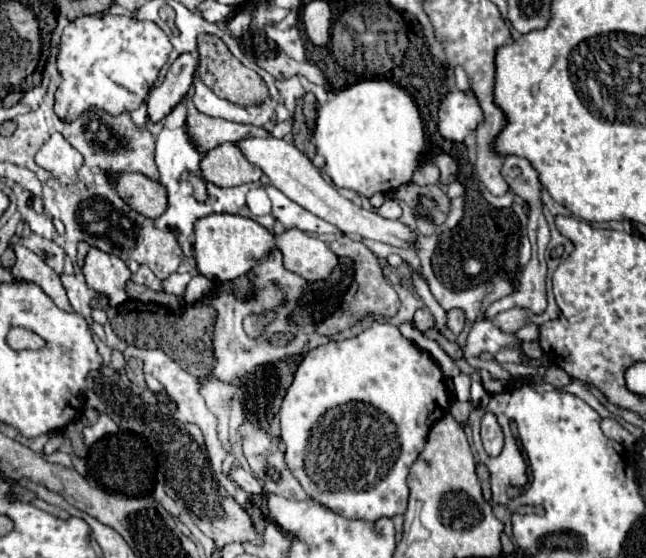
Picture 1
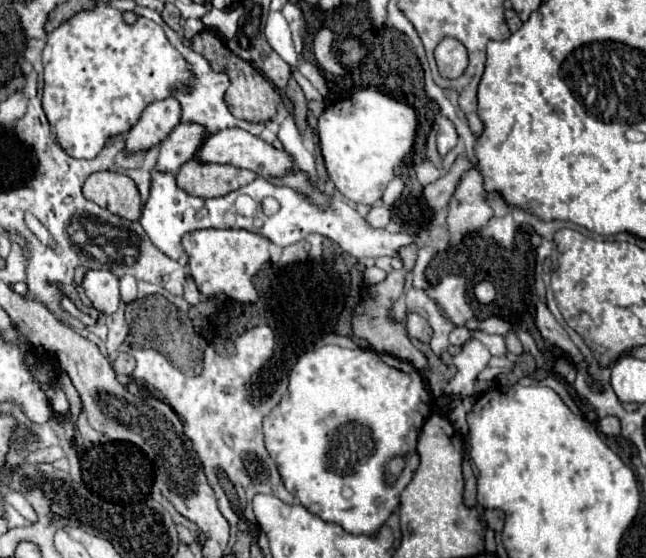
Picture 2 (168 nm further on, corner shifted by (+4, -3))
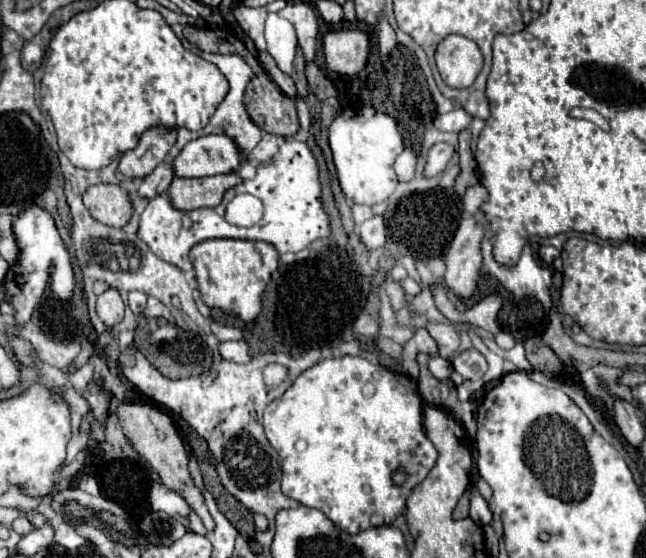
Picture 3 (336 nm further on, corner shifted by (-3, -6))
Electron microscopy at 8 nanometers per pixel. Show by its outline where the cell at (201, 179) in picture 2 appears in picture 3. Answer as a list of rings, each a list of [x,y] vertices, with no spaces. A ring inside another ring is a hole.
[[[218,174],[208,178],[174,178],[166,194],[176,210],[196,210],[204,206],[218,206],[224,192],[238,182],[238,174]]]

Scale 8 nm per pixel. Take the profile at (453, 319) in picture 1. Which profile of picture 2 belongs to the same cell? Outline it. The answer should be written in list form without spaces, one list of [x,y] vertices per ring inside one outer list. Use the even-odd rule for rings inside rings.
[[[455,327],[449,335],[449,343],[451,345],[463,345],[469,337],[471,337],[471,331],[467,327]]]

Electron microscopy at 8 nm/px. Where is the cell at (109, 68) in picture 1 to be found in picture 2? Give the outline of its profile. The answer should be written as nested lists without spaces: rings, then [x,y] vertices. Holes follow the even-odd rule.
[[[97,3],[93,11],[81,11],[73,15],[69,21],[61,23],[49,33],[47,47],[43,49],[43,67],[43,109],[51,123],[51,135],[71,157],[79,159],[93,159],[111,135],[127,133],[149,103],[169,97],[173,89],[191,79],[187,61],[169,43],[157,23],[139,17],[135,25],[127,25],[121,19],[121,11],[105,3]]]

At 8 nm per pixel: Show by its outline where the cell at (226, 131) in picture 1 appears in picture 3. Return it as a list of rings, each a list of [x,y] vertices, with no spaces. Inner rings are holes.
[[[170,162],[156,166],[156,170],[140,182],[138,196],[150,200],[150,198],[156,198],[158,194],[164,194],[168,190],[172,178],[174,178],[174,170],[172,170]]]

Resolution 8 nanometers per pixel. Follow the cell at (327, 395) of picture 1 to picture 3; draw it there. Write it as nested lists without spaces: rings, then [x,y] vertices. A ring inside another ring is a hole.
[[[344,356],[344,358],[328,358],[328,360],[322,360],[318,364],[314,364],[310,370],[306,370],[304,374],[300,374],[296,378],[296,382],[284,392],[282,398],[270,402],[264,410],[264,432],[266,432],[266,438],[268,442],[276,448],[280,460],[282,460],[282,492],[296,500],[298,504],[304,504],[304,506],[310,506],[310,508],[318,508],[322,510],[334,524],[336,528],[340,530],[346,530],[350,534],[358,534],[366,528],[370,528],[370,518],[372,514],[380,514],[384,518],[384,524],[392,524],[396,520],[396,516],[400,516],[404,512],[404,506],[406,506],[406,498],[410,494],[410,490],[422,482],[426,478],[426,474],[432,470],[436,458],[438,458],[438,452],[434,448],[434,444],[426,438],[424,434],[424,426],[422,426],[422,402],[420,402],[420,396],[418,396],[418,390],[416,390],[416,384],[404,376],[404,374],[396,374],[396,372],[390,372],[386,370],[384,366],[380,364],[372,364],[370,360],[362,358],[362,356]],[[396,470],[402,470],[406,474],[406,482],[402,486],[396,486],[394,480],[392,480],[392,474]]]

